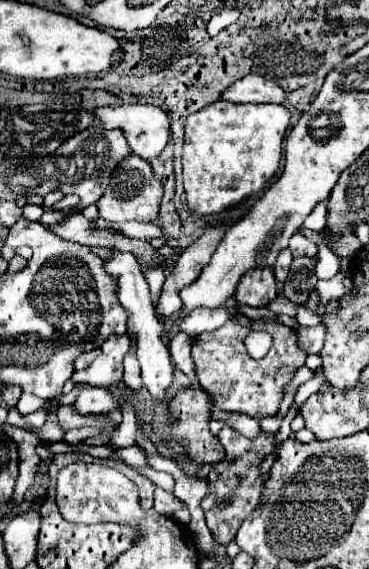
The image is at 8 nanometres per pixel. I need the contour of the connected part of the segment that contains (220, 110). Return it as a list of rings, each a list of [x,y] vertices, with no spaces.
[[[220,99],[190,113],[182,149],[188,209],[198,215],[214,215],[260,193],[278,169],[288,127],[290,111],[284,105],[238,105]]]

